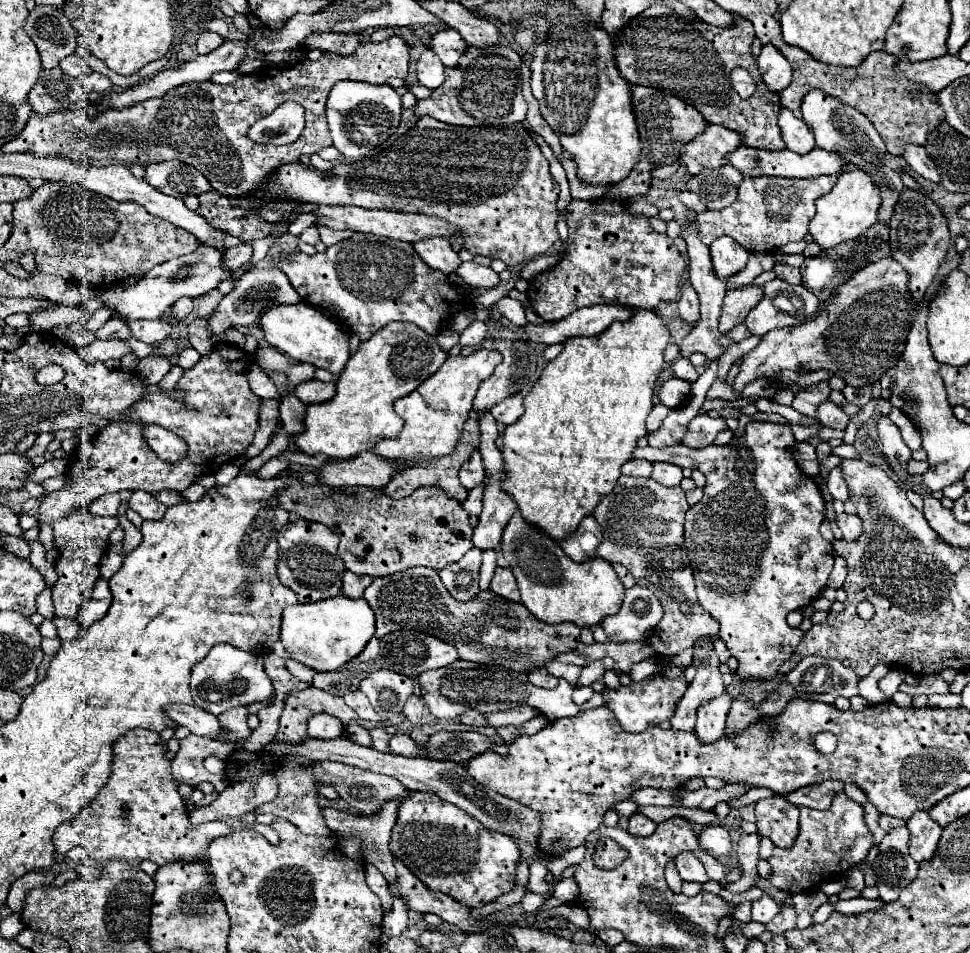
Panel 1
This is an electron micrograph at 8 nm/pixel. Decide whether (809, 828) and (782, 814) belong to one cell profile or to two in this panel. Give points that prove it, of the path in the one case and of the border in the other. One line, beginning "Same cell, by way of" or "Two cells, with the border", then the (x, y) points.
Two cells, with the border (775, 848), (792, 848), (792, 845), (794, 844), (794, 841), (796, 840), (796, 837), (798, 837), (799, 833), (799, 808)

